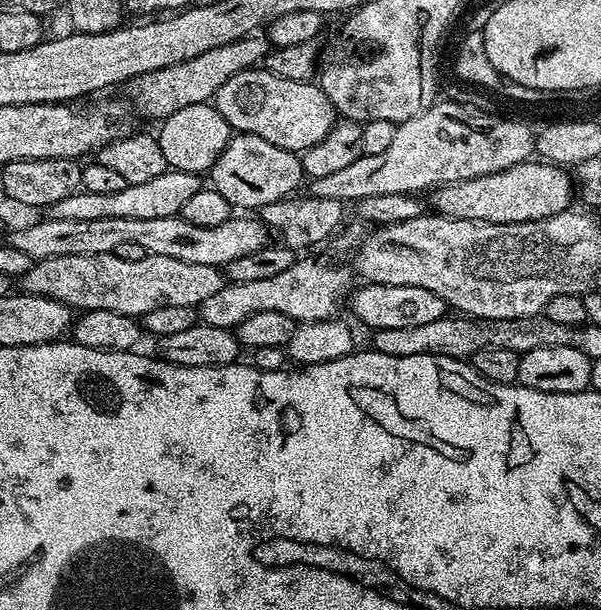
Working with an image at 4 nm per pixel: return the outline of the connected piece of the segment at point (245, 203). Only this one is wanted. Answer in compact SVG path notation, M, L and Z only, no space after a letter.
M235 133L232 134L225 153L221 153L221 157L217 157L217 161L211 166L209 178L210 186L221 193L221 197L225 197L232 208L258 209L273 205L273 201L294 196L300 190L305 176L302 158L296 152L281 149L273 145L273 141L265 141L265 137Z

